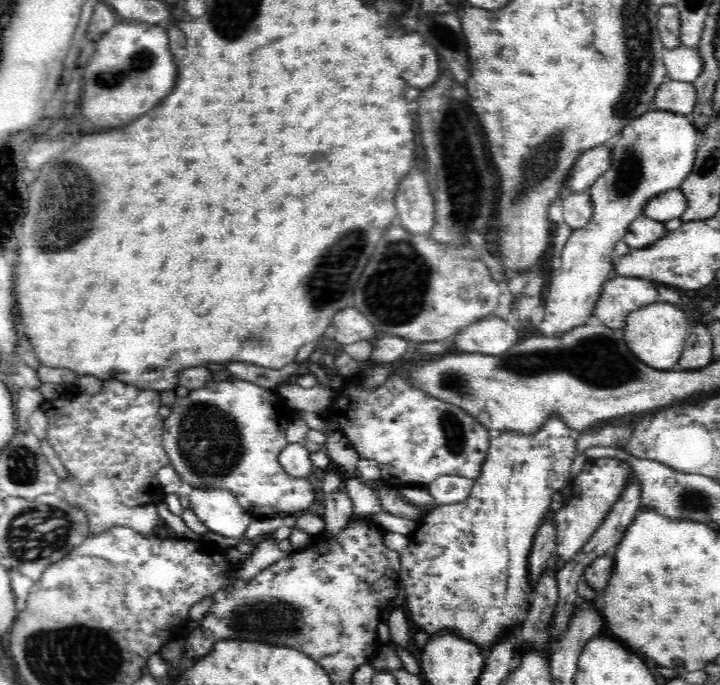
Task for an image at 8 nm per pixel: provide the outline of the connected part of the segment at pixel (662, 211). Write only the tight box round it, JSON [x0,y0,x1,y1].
[640,188,688,222]

